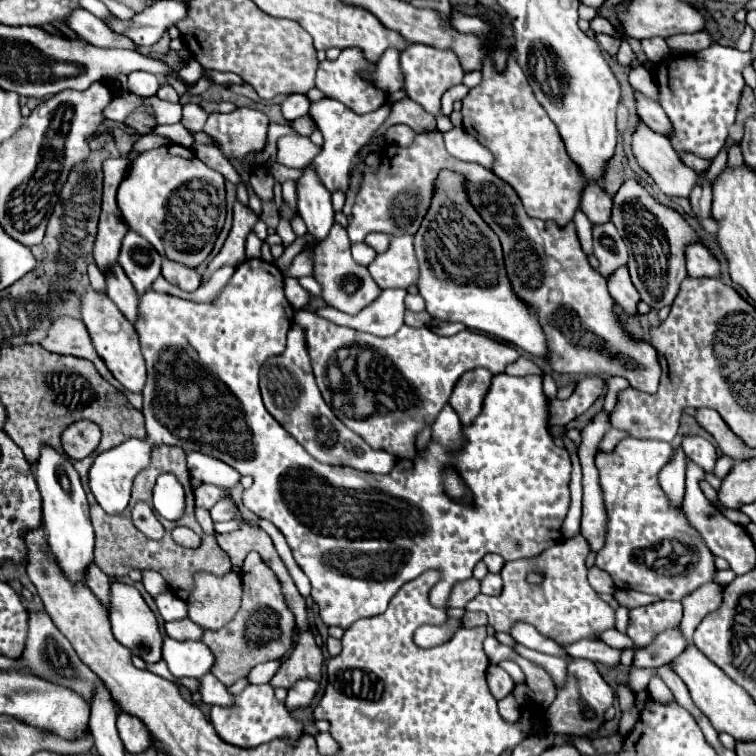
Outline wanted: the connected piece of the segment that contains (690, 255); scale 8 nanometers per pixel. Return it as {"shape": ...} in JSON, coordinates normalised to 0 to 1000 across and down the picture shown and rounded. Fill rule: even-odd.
{"shape":[[[929,321],[907,327],[907,356],[913,366],[952,366],[952,345]]]}

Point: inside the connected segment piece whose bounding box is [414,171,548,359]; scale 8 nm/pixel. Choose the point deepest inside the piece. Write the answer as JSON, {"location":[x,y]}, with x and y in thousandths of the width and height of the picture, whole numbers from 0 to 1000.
{"location":[611,365]}

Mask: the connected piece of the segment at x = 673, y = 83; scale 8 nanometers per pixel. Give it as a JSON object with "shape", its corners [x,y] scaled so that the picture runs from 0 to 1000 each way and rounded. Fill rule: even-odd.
{"shape":[[[950,57],[926,70],[884,75],[865,91],[873,115],[873,139],[892,165],[889,194],[894,202],[913,200],[931,210],[944,210],[958,194],[963,171],[974,157],[974,139],[984,115],[981,91],[995,83],[995,70],[963,70],[963,62]]]}

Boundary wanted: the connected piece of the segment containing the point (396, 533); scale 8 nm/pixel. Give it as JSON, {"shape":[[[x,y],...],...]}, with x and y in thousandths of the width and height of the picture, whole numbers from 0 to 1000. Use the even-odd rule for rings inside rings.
{"shape":[[[325,343],[312,353],[312,361],[294,390],[278,403],[243,398],[206,385],[193,385],[185,393],[185,422],[177,433],[196,485],[196,504],[188,520],[193,578],[188,583],[172,581],[127,604],[119,620],[119,647],[140,679],[161,679],[169,671],[175,634],[196,618],[201,591],[230,589],[243,597],[265,597],[286,604],[312,623],[320,623],[320,628],[333,628],[336,642],[323,649],[323,668],[341,684],[360,689],[376,705],[392,745],[413,771],[413,792],[423,806],[423,819],[431,827],[447,827],[452,832],[460,832],[479,816],[508,811],[526,779],[537,769],[553,763],[556,755],[585,755],[585,769],[570,779],[567,792],[573,802],[593,808],[598,776],[606,769],[624,763],[627,747],[643,731],[659,731],[669,742],[680,742],[706,737],[741,716],[741,694],[754,668],[751,639],[757,610],[751,597],[735,591],[725,573],[728,536],[714,496],[653,496],[646,522],[640,525],[638,546],[624,562],[614,565],[616,589],[608,599],[593,599],[587,591],[569,583],[561,607],[529,607],[513,628],[429,615],[410,604],[405,594],[352,544],[341,515],[341,491],[347,480],[378,462],[378,440],[389,422],[389,409],[373,380],[376,364],[365,351],[347,343]],[[590,615],[603,618],[614,631],[627,655],[627,671],[608,668],[590,657],[582,634],[582,623]]]}

